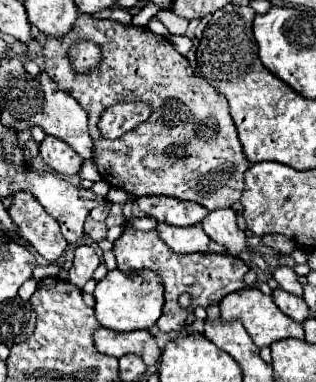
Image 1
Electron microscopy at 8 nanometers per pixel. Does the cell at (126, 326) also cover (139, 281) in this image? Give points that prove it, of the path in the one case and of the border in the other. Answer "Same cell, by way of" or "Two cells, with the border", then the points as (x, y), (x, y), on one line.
Same cell, by way of (130, 299)

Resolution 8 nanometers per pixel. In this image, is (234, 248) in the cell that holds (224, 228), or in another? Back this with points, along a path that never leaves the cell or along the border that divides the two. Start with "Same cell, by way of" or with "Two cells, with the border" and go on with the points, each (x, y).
Same cell, by way of (231, 242)

